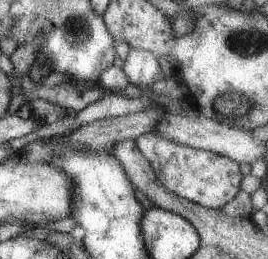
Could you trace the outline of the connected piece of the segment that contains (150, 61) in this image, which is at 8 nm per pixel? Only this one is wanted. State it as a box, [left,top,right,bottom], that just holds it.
[122,47,162,88]

